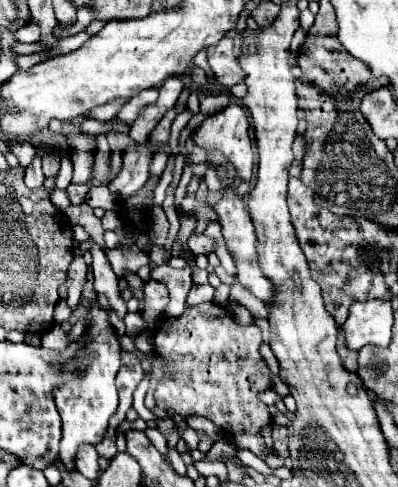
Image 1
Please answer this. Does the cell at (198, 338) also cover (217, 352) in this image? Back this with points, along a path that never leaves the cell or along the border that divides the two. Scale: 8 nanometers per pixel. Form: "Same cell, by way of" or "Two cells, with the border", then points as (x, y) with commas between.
Same cell, by way of (207, 343)

